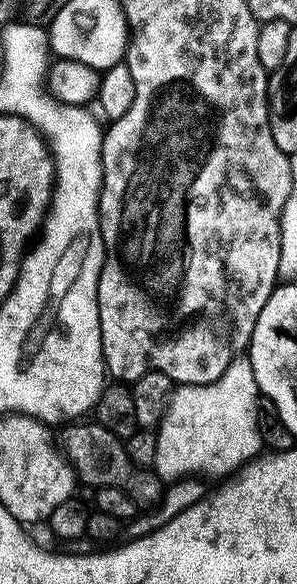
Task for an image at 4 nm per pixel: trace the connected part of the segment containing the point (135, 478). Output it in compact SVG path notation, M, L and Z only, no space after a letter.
M77 421L66 426L65 447L63 454L73 469L74 476L81 479L89 487L122 487L135 502L140 505L152 505L159 501L163 490L163 481L158 477L156 470L136 467L129 454L125 451L125 444L100 425L84 427L84 422Z

